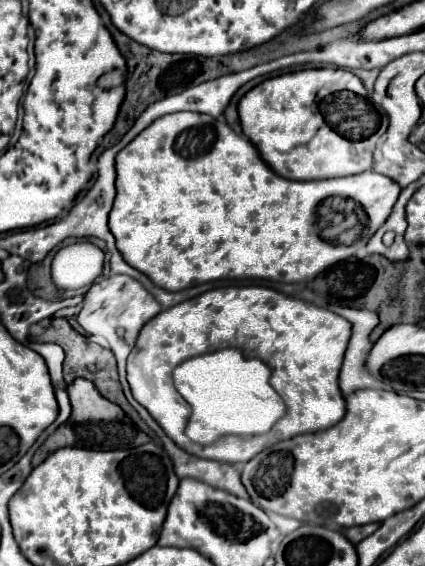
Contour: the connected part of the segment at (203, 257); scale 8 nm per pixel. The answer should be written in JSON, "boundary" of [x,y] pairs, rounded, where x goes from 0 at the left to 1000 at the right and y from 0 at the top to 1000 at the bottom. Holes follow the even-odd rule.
{"boundary":[[[414,198],[372,208],[273,276],[273,304],[278,343],[254,392],[273,417],[273,438],[311,473],[358,491],[358,498],[386,512],[433,512],[504,495],[612,491],[673,502],[734,495],[772,470],[856,442],[866,420],[918,382],[941,343],[941,329],[889,304],[734,322],[659,314],[616,286],[584,244],[551,237],[536,219],[461,198]],[[772,346],[824,350],[847,360],[861,375],[861,389],[847,389],[847,403],[809,410],[776,399],[758,403],[744,375],[748,360]]]}

